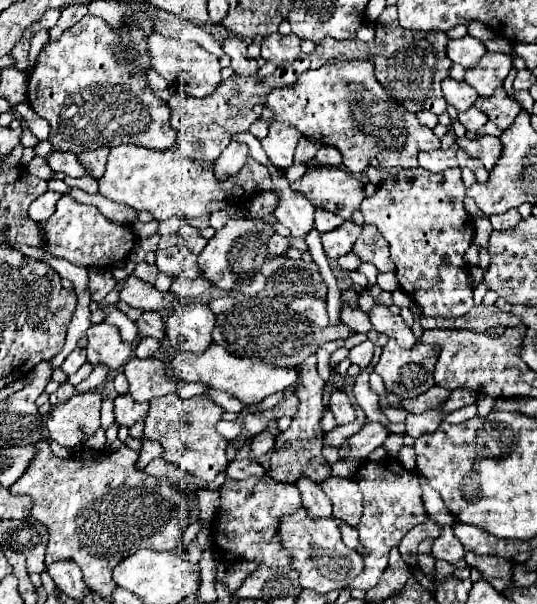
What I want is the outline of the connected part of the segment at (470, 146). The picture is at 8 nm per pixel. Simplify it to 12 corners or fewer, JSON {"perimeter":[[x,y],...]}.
{"perimeter":[[496,136],[468,138],[456,144],[482,160],[486,170],[498,162],[502,150]]}

